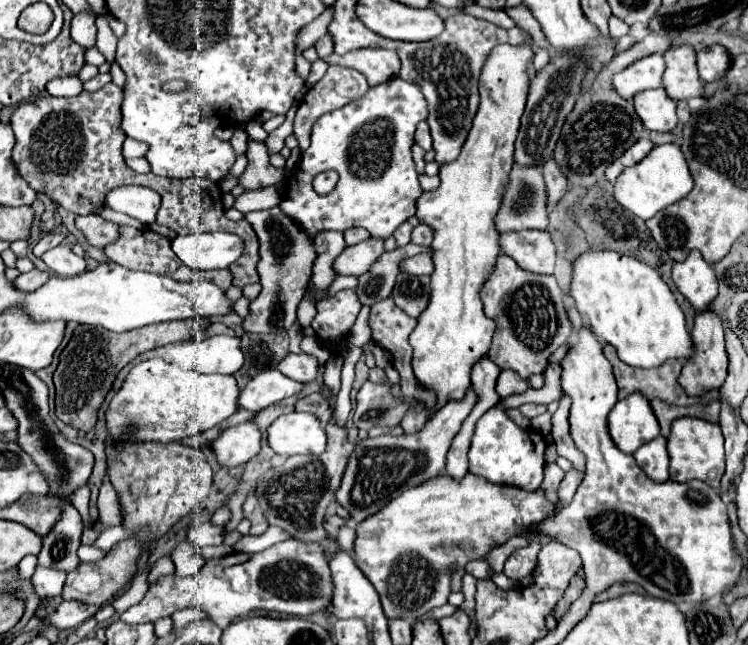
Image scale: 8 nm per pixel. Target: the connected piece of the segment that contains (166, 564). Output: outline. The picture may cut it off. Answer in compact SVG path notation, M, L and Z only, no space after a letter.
M168 555L168 557L160 557L160 559L152 565L152 571L150 571L150 575L148 575L148 583L154 583L154 581L158 581L160 577L164 577L164 575L168 575L168 573L174 573L174 563L172 563L170 555Z

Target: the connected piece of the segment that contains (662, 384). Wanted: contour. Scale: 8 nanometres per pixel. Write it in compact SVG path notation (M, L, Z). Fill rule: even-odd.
M606 345L604 347L604 355L606 359L612 363L614 367L614 377L616 377L616 383L618 383L618 399L624 399L626 395L634 393L634 391L640 391L644 393L650 401L652 399L662 399L666 403L672 403L672 405L696 405L696 403L710 403L710 401L720 401L720 389L716 391L708 391L700 397L692 397L688 395L680 385L678 385L678 375L680 375L680 369L682 369L682 361L678 359L668 359L668 363L662 363L660 367L652 367L652 369L636 369L636 367L630 367L626 363L620 361L620 357L616 355L616 349L612 345Z

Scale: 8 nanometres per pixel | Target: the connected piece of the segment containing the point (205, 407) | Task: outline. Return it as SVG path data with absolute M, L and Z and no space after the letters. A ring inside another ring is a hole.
M148 359L134 365L124 385L112 397L106 411L106 439L114 445L134 443L172 443L212 429L230 417L238 405L238 387L232 375L204 375L184 371L162 359Z

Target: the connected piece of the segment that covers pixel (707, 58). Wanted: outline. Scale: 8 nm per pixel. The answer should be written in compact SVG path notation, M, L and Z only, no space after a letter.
M710 45L696 53L696 65L702 81L716 81L726 73L730 65L730 55L722 45Z

